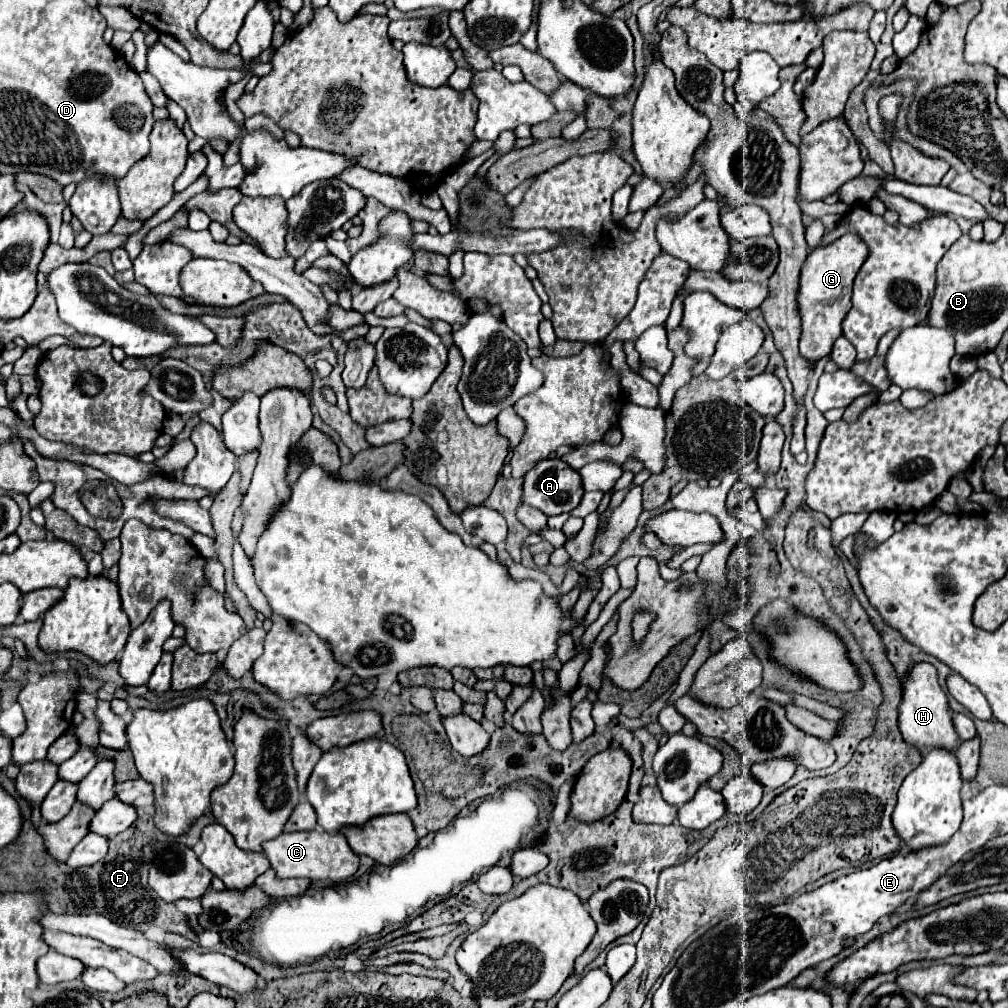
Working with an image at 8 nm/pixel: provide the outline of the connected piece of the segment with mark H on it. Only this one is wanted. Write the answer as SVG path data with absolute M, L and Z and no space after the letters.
M915 664L909 670L909 676L903 680L903 696L899 704L899 730L905 738L905 742L915 744L919 748L931 746L931 748L947 748L955 750L961 742L953 728L951 714L947 714L947 696L941 690L937 682L937 670L933 664Z

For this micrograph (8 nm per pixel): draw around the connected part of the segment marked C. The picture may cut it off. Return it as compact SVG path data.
M321 828L309 832L283 832L281 836L263 844L263 854L269 858L277 878L307 878L311 882L345 882L359 868L359 856L351 850L343 834L329 834Z

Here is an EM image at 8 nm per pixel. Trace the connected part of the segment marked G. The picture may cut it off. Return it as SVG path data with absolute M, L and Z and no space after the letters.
M845 234L829 246L817 246L805 260L799 276L797 308L801 316L801 340L799 352L815 364L823 356L831 354L831 346L841 336L841 322L851 308L853 280L867 258L867 246L857 234Z

